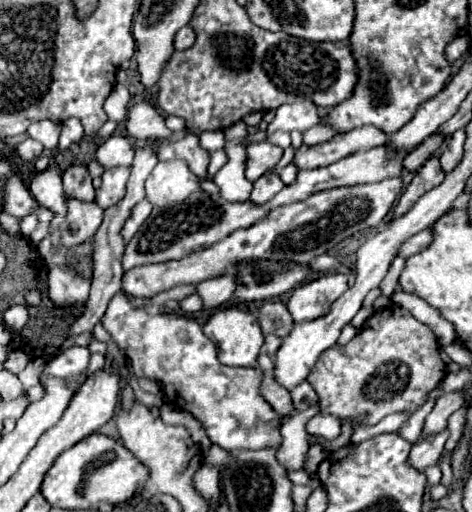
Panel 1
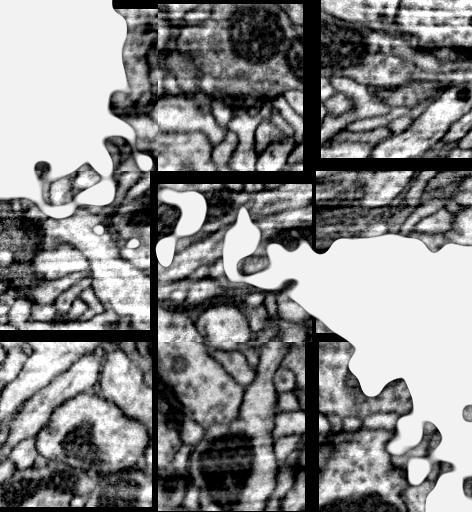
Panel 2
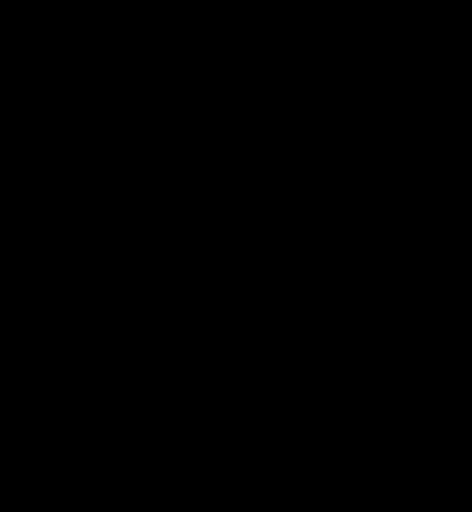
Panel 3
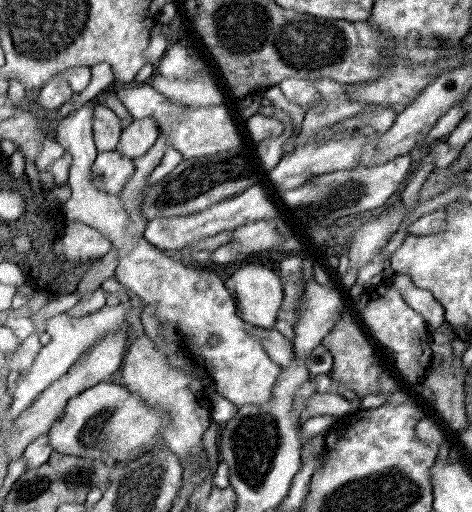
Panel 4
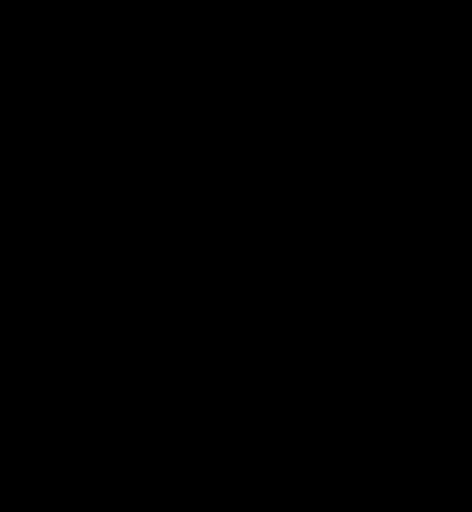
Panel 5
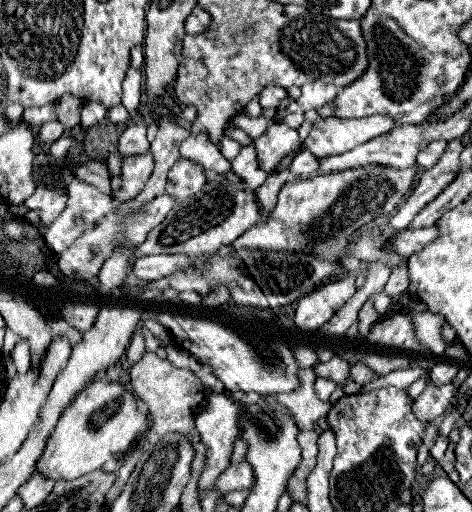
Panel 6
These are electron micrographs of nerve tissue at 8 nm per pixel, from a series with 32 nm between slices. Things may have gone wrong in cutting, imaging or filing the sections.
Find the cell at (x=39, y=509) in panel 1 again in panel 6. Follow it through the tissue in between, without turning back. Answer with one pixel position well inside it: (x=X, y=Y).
(x=37, y=490)

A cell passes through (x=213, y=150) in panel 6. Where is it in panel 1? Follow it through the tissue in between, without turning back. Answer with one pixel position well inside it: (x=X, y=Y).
(x=189, y=150)

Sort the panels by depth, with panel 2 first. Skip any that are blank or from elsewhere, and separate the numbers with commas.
2, 4, 1, 6

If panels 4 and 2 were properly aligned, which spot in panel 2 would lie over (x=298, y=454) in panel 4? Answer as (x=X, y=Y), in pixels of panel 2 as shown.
(x=272, y=473)

